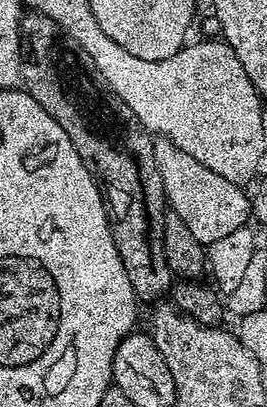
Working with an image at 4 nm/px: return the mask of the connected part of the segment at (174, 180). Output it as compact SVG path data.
M161 137L153 140L156 169L160 169L160 181L164 181L164 193L169 210L178 214L180 221L188 225L188 233L204 245L236 233L236 229L251 222L250 195L239 184L212 173L208 165L200 165L196 157L188 157L178 146Z

